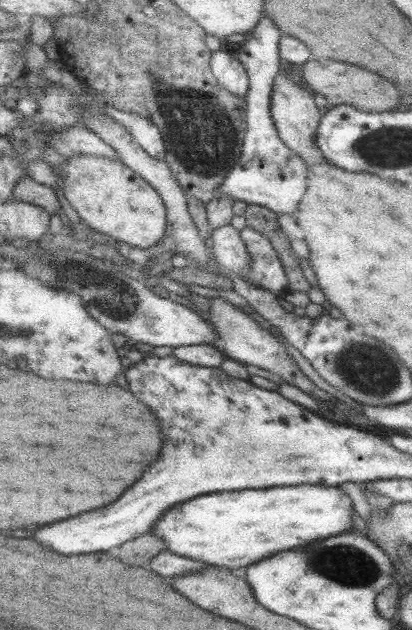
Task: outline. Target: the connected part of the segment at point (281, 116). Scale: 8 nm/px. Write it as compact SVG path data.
M282 73L277 75L272 92L273 104L271 108L279 134L288 146L305 159L308 167L331 163L329 159L324 157L324 152L315 142L323 116L318 109L318 105L316 105L314 94L308 87L304 89L302 85L298 85L296 81L292 81L290 77L286 77Z

